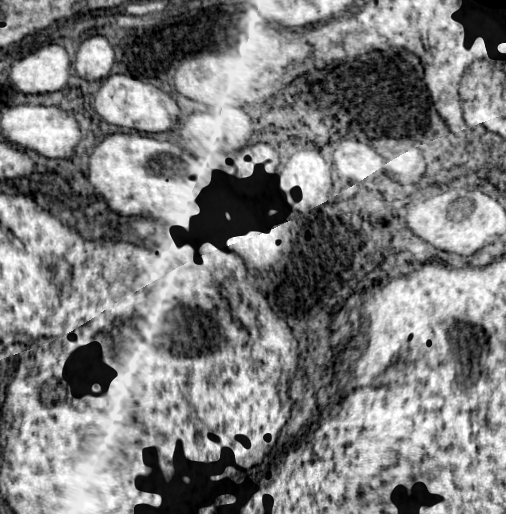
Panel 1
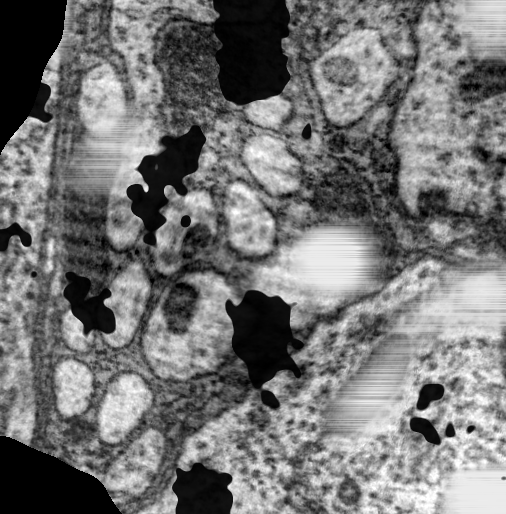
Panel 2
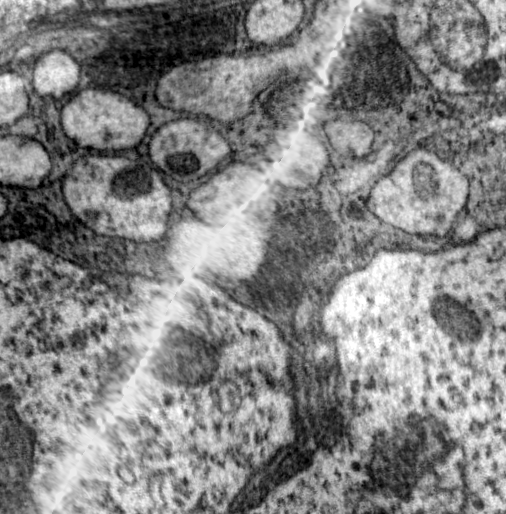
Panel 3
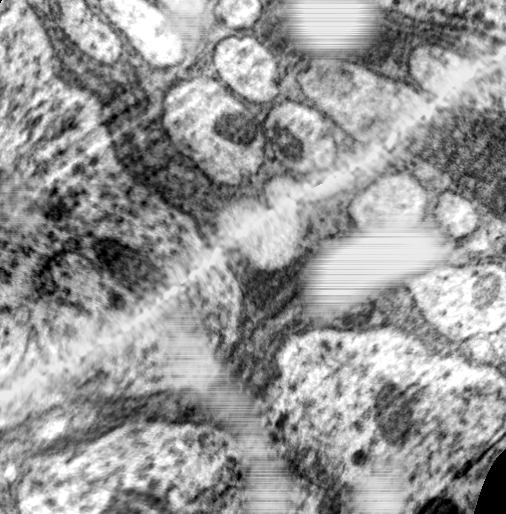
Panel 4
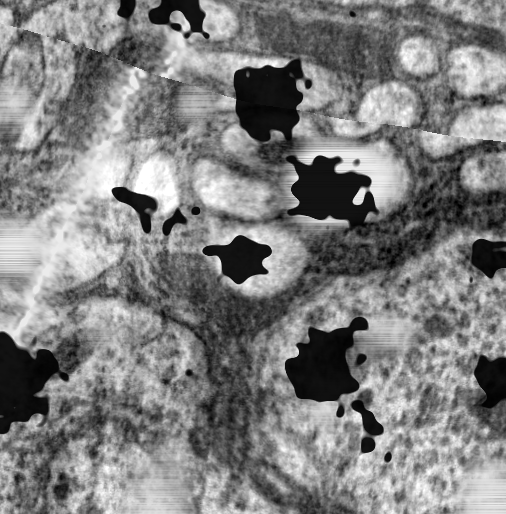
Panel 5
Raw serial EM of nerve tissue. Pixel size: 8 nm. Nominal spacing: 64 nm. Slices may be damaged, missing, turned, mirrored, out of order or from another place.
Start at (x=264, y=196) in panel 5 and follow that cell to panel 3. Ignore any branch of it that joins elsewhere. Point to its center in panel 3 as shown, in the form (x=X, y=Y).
(x=225, y=198)

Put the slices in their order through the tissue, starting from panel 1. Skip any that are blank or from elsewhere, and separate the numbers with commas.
1, 2, 3, 4, 5

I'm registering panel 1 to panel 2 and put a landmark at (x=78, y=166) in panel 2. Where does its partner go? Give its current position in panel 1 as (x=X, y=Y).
(x=223, y=13)

